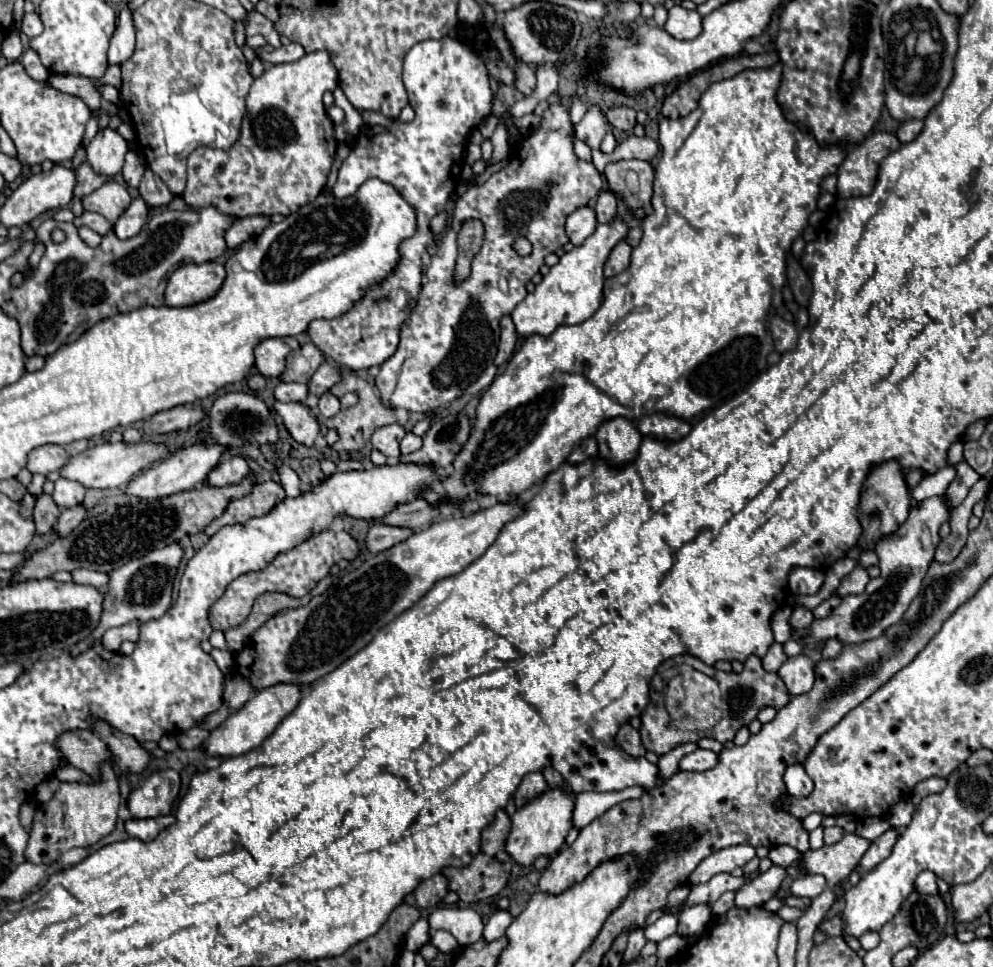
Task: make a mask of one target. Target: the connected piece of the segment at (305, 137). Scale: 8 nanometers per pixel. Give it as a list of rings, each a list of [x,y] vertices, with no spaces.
[[[328,51],[306,53],[294,63],[272,65],[252,83],[252,89],[246,97],[246,117],[242,123],[240,139],[232,149],[212,149],[198,147],[188,157],[188,185],[184,191],[184,201],[194,209],[214,205],[226,215],[252,217],[252,215],[292,215],[296,209],[312,203],[320,189],[326,185],[334,155],[336,139],[334,125],[326,115],[322,105],[322,95],[338,87],[338,73],[332,65]]]

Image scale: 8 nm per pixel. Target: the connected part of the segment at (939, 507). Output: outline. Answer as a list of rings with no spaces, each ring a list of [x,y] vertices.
[[[936,495],[926,501],[920,501],[910,509],[906,523],[892,535],[882,537],[876,543],[876,555],[880,559],[880,577],[870,579],[868,587],[860,595],[848,595],[826,619],[816,619],[812,623],[812,633],[802,639],[804,645],[816,647],[830,637],[840,637],[842,643],[862,643],[880,637],[890,625],[898,623],[918,595],[922,579],[928,571],[928,565],[934,561],[936,545],[940,543],[940,525],[950,519],[950,503],[946,495]]]

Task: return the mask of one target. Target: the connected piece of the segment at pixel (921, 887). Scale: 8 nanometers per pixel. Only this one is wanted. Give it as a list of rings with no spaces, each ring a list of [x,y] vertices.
[[[924,871],[916,877],[914,881],[914,887],[918,893],[922,895],[936,895],[938,893],[938,887],[936,887],[936,875],[932,871]]]

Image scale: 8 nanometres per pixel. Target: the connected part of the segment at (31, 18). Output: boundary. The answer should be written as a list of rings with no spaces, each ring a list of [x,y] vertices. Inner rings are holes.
[[[26,13],[24,21],[22,21],[22,33],[26,33],[28,37],[36,37],[42,33],[42,21],[38,17],[38,13]]]

